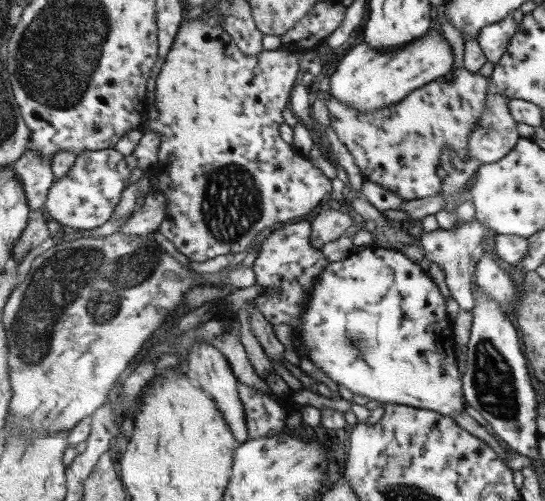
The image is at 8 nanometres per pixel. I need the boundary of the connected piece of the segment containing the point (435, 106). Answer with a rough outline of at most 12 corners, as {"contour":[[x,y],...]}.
{"contour":[[465,67],[364,113],[333,96],[365,181],[406,200],[443,193],[490,79]]}

